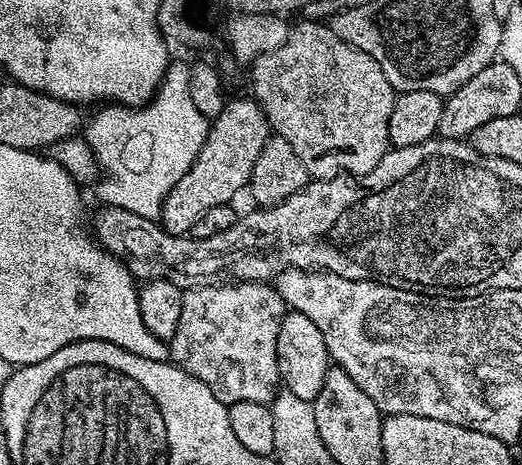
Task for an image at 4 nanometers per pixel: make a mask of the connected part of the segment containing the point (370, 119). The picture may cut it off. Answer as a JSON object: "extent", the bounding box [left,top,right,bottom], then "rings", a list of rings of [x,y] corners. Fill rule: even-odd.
{"extent":[250,21,398,179],"rings":[[[300,21],[297,27],[291,28],[288,39],[280,48],[256,59],[250,70],[252,87],[270,116],[275,134],[290,141],[312,179],[365,175],[389,151],[390,113],[394,113],[398,92],[390,85],[386,73],[382,73],[382,65],[378,65],[370,53],[362,53],[362,49],[342,41],[327,22]]]}

